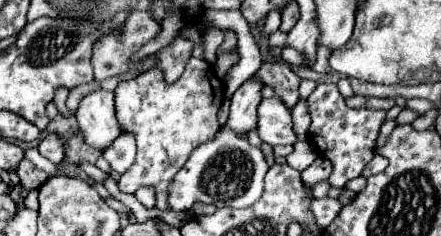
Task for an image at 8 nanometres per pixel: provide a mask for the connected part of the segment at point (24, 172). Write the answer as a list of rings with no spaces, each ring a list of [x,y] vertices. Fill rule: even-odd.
[[[21,160],[21,164],[19,164],[19,168],[17,168],[17,176],[19,176],[19,180],[21,180],[21,188],[23,188],[23,192],[21,192],[21,196],[25,198],[27,196],[27,190],[33,190],[33,188],[37,188],[45,178],[47,178],[47,174],[43,172],[43,170],[39,170],[39,168],[35,168],[29,160]]]

